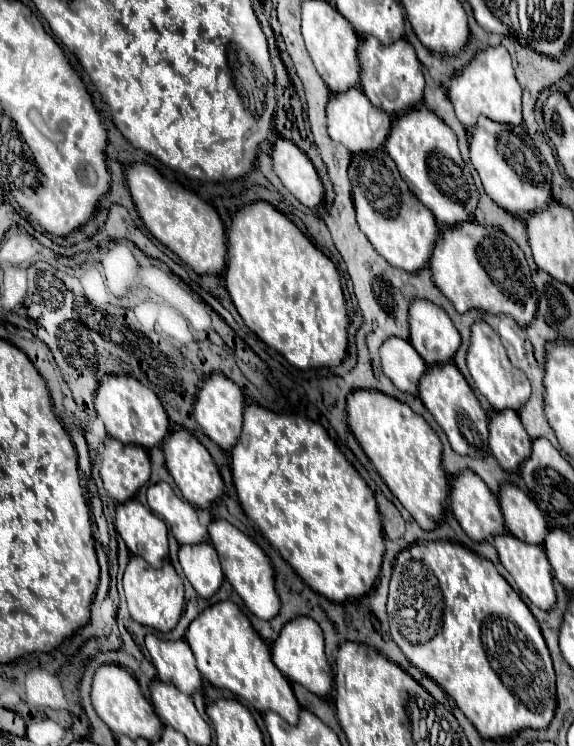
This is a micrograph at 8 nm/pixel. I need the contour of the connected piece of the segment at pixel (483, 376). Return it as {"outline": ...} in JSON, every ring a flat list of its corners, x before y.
{"outline":[[476,322,472,326,472,340,470,340,470,350,468,350,466,362,468,362,476,388,480,390,480,394,486,396,486,400,492,404,494,410,510,408,510,410,518,412,520,406,524,406,524,402,530,398,530,382,528,382,526,374,520,368,510,364,498,334,486,322]]}

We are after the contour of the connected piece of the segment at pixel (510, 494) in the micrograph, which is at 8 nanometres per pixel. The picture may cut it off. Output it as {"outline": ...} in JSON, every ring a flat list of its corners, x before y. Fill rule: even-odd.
{"outline":[[504,484,500,490,500,506,506,520,506,528,512,536,524,540,526,544,542,544,548,524,540,514,538,506,512,484]]}

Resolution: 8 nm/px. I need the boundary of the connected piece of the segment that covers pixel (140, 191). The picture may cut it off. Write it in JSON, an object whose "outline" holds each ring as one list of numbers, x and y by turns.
{"outline":[[132,164,126,170,126,184,136,202,140,218,154,238,170,248,196,274,222,274,226,266,226,232,216,210,188,192,184,186,164,180,148,164]]}

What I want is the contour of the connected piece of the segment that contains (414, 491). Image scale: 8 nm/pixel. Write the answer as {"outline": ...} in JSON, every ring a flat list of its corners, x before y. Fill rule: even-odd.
{"outline":[[356,390,348,396,348,426,360,442,364,454,374,464,380,478,400,504,412,514,422,530,434,530,444,518,450,492,448,476,442,468,442,442,436,432,408,404,380,394,378,390]]}

